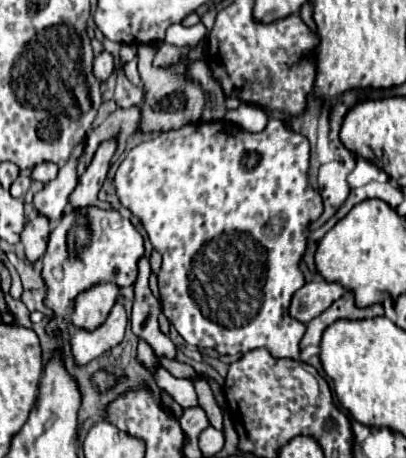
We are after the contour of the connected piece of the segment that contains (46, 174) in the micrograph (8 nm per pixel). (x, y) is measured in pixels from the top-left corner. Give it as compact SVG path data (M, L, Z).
M42 162L42 164L34 166L30 176L32 176L32 180L40 180L40 182L46 184L46 182L54 180L56 174L58 174L58 166L54 162Z

